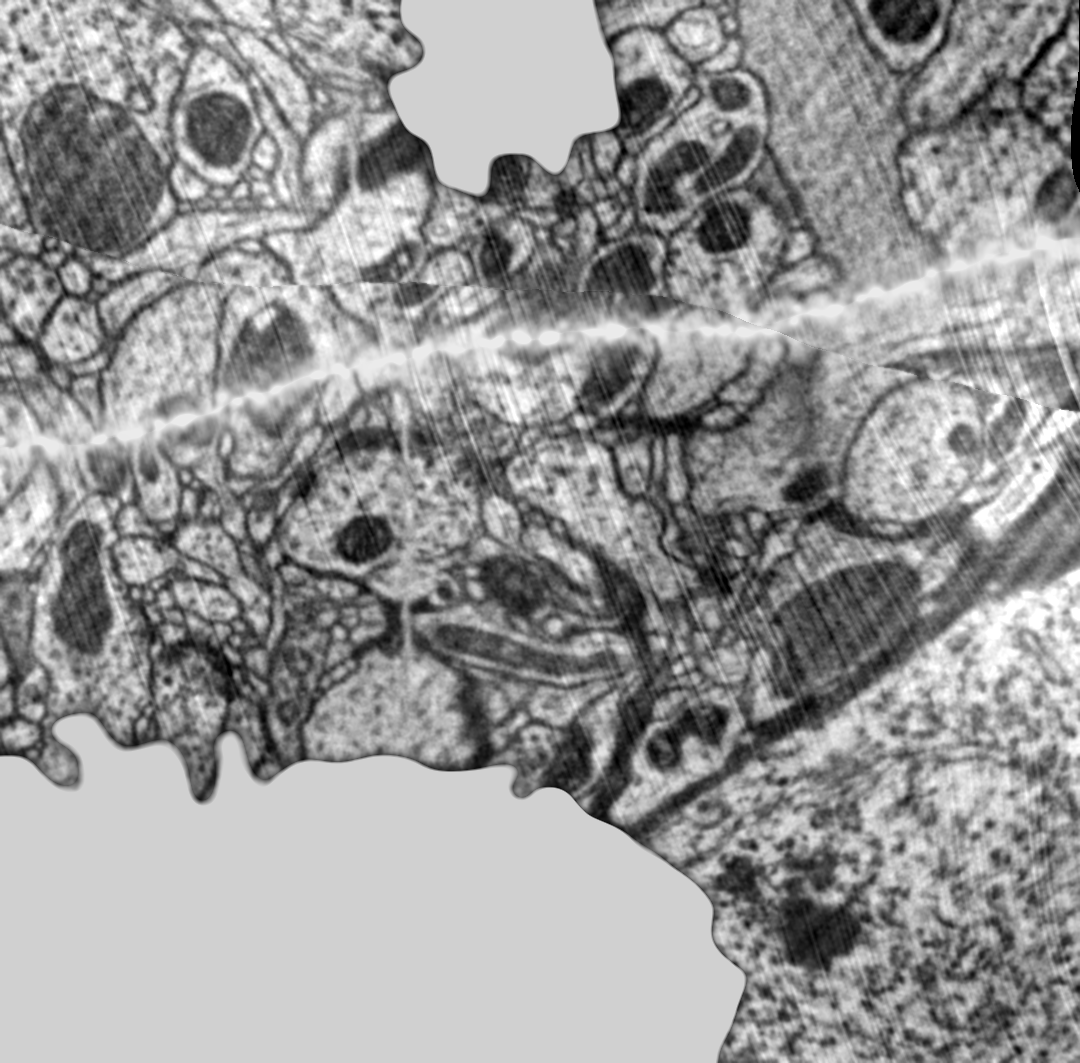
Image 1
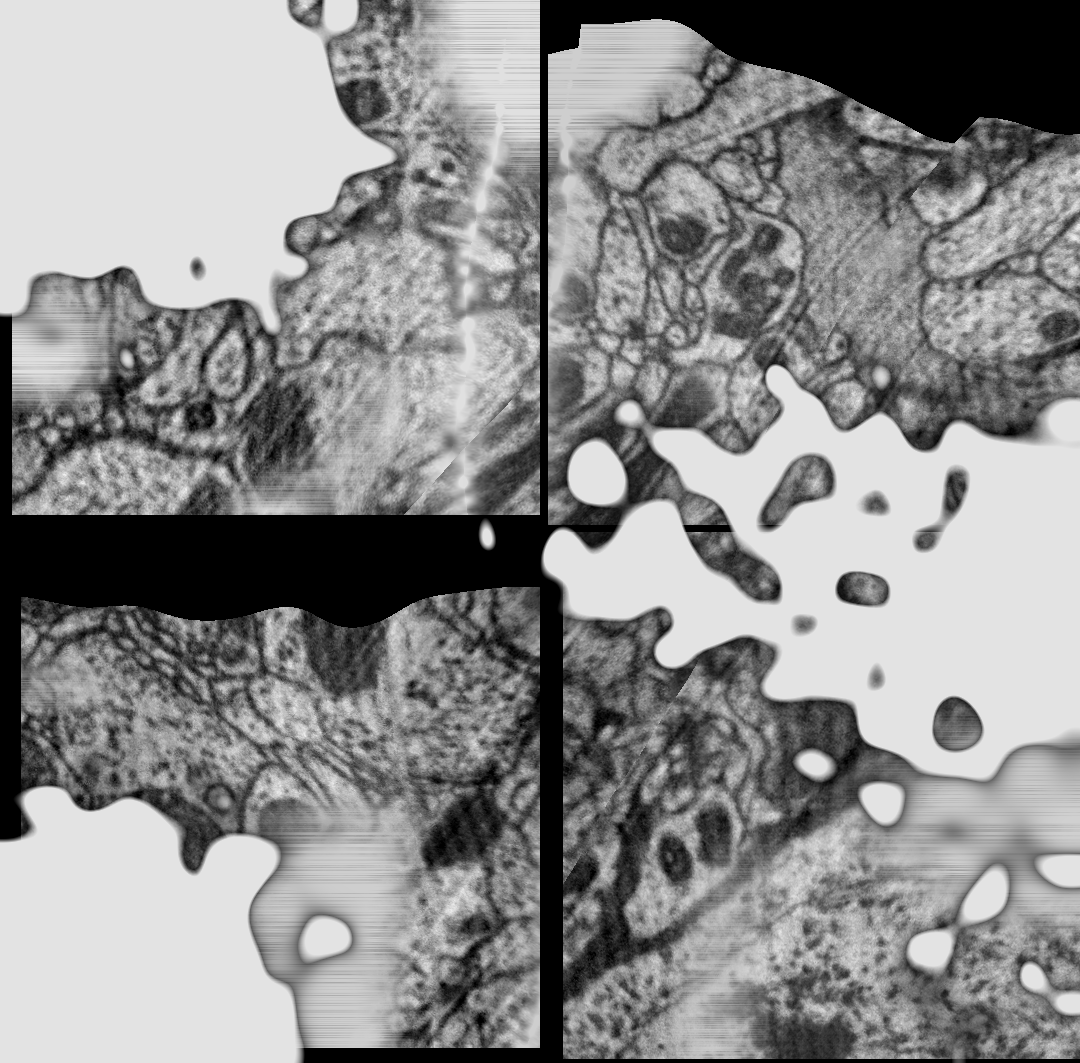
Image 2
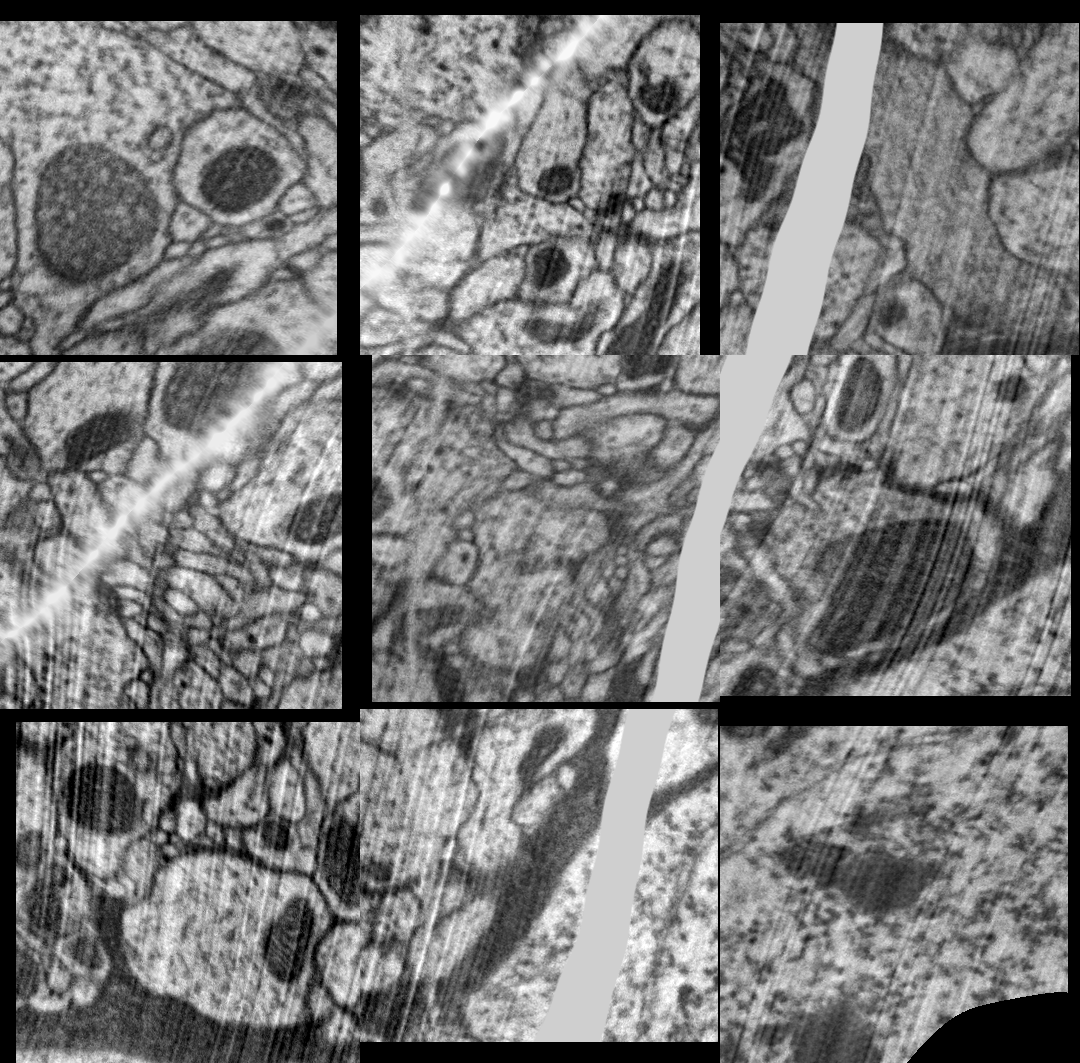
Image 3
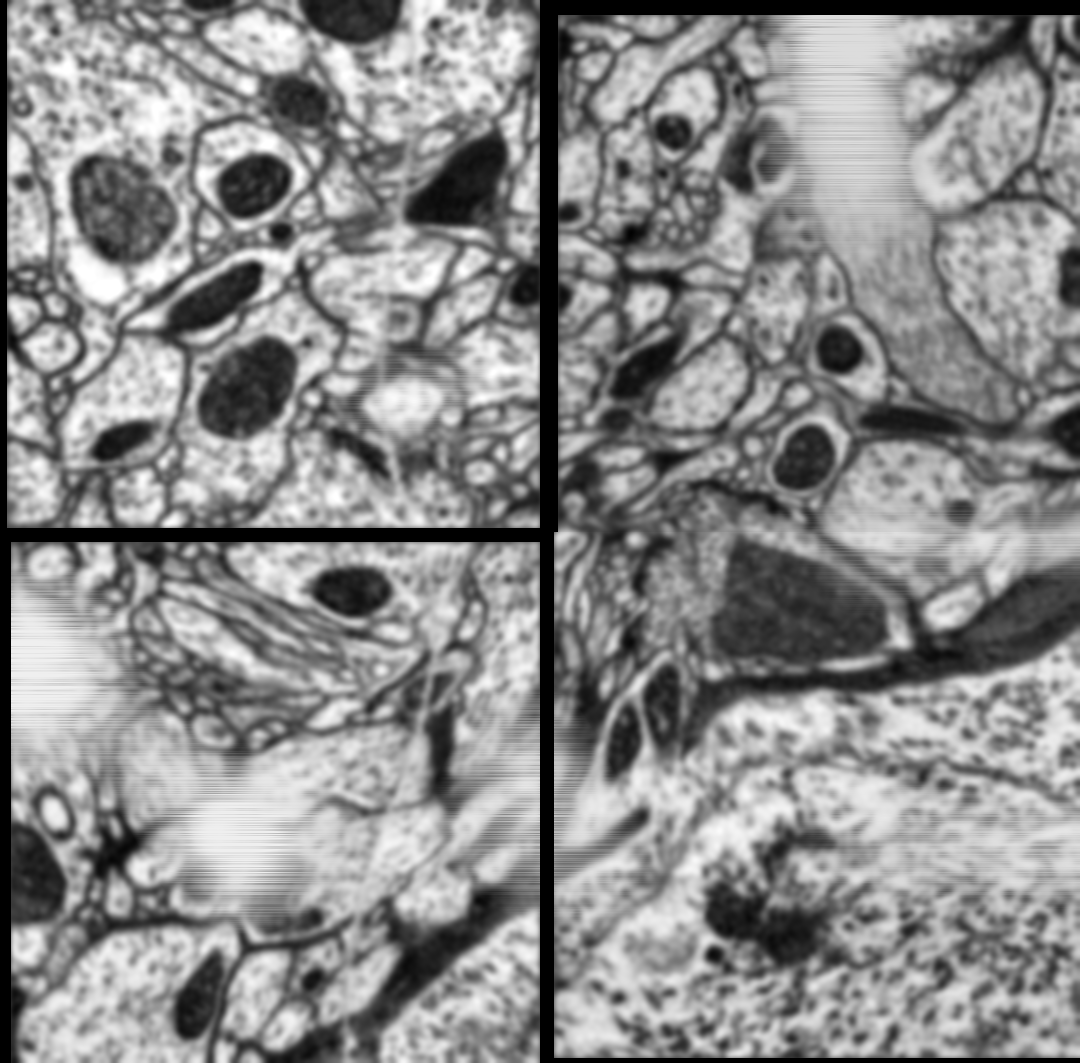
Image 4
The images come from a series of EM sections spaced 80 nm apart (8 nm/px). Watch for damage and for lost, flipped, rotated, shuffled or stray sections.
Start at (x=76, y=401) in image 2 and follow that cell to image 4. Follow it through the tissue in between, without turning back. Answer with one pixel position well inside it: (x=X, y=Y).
(x=120, y=901)

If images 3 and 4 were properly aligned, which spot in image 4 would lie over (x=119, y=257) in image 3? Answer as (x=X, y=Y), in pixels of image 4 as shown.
(x=159, y=253)

